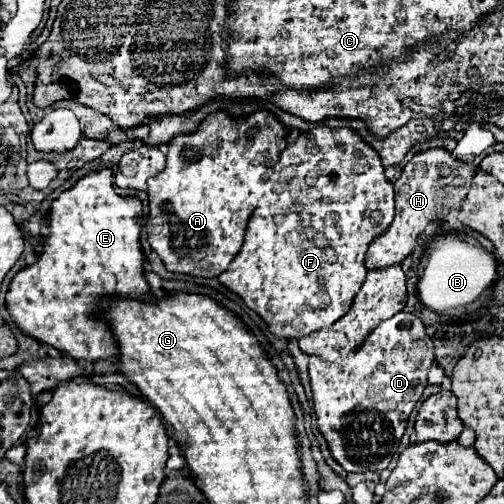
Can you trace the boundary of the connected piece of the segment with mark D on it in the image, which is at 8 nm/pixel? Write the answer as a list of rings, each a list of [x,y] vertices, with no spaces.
[[[399,312],[389,320],[383,320],[365,340],[365,344],[347,358],[327,362],[323,358],[309,358],[309,380],[313,392],[313,408],[317,416],[317,428],[327,440],[331,456],[347,472],[381,472],[389,466],[407,428],[409,414],[423,396],[427,386],[427,372],[435,362],[431,338],[425,332],[423,322],[415,314]]]

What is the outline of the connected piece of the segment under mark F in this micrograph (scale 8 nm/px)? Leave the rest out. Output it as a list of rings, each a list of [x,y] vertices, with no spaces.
[[[317,126],[301,134],[295,144],[281,152],[273,171],[279,188],[267,194],[251,214],[245,242],[229,268],[219,276],[219,282],[241,296],[277,338],[289,342],[311,332],[329,330],[345,316],[365,280],[365,252],[371,240],[381,236],[393,222],[395,192],[393,184],[383,174],[385,168],[377,152],[351,128],[331,130],[327,126]]]

